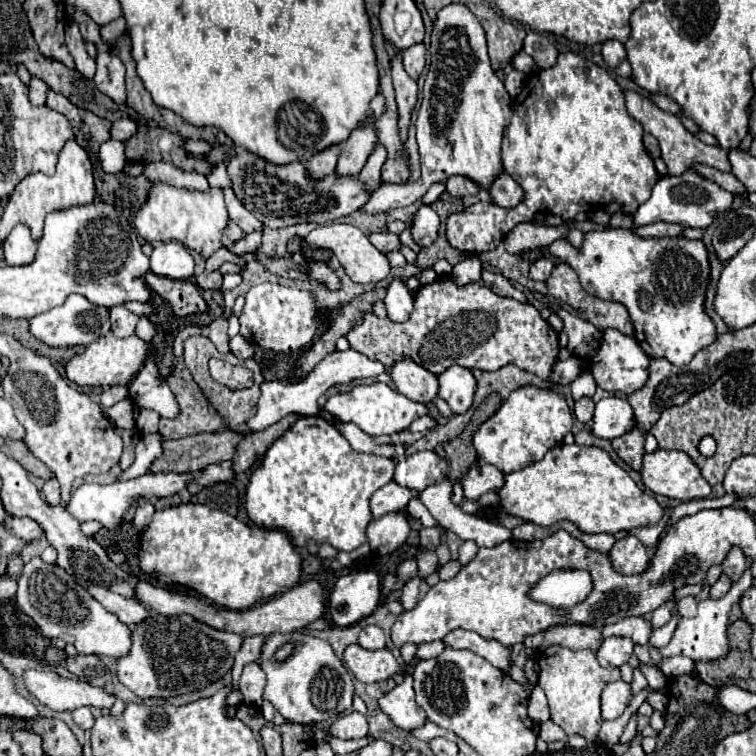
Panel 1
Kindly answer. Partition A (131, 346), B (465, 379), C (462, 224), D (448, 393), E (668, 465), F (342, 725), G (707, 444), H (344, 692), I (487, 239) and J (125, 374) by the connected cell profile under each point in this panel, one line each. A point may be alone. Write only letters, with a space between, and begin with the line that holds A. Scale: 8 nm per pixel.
A J
B D
C I
E
F
G
H

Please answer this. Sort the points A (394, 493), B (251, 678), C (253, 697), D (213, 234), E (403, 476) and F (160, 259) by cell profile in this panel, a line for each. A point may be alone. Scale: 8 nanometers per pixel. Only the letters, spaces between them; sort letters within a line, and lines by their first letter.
A
B C
D
E
F

